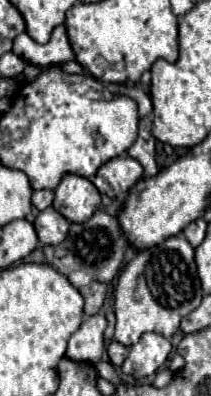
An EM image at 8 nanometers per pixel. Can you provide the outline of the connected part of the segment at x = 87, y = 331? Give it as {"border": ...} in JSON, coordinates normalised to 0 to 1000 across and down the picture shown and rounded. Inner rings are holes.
{"border":[[[488,790],[403,801],[384,826],[336,846],[308,896],[346,912],[460,917],[498,886],[498,826],[507,806]]]}

